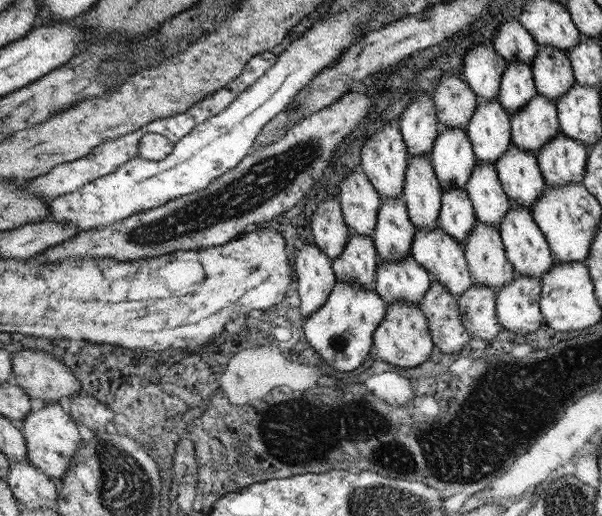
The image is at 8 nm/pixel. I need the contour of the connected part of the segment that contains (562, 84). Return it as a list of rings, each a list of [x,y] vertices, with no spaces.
[[[539,45],[539,51],[531,63],[533,85],[539,97],[561,99],[573,87],[573,71],[567,53],[557,51],[553,45]]]

